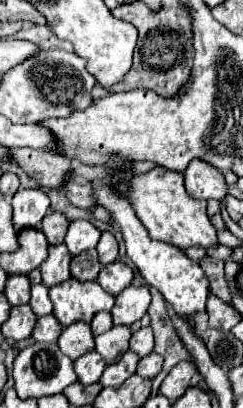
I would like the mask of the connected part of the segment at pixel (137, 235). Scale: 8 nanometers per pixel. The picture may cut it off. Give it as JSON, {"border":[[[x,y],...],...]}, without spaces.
{"border":[[[109,185],[93,187],[93,193],[95,193],[99,205],[103,205],[111,213],[115,225],[121,227],[125,247],[127,247],[127,257],[135,263],[135,267],[139,269],[143,279],[165,297],[165,301],[173,307],[173,311],[177,315],[193,315],[193,313],[205,311],[205,303],[207,303],[207,297],[209,297],[209,279],[205,277],[199,263],[191,261],[175,245],[169,245],[169,243],[163,243],[163,241],[153,241],[151,237],[147,237],[149,233],[141,225],[137,215],[133,213],[133,207],[129,205],[129,201],[123,199],[121,195],[117,195],[113,187],[109,187]]]}

